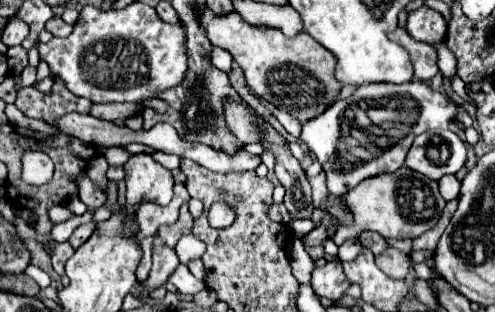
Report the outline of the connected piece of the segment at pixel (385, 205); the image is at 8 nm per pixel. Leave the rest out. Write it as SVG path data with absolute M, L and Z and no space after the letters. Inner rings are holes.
M407 166L399 168L395 174L371 176L351 188L343 198L353 212L355 222L350 226L340 225L336 230L333 241L337 246L348 239L358 238L363 230L379 232L383 238L417 238L437 224L445 208L437 182L421 176L419 172L411 172Z

